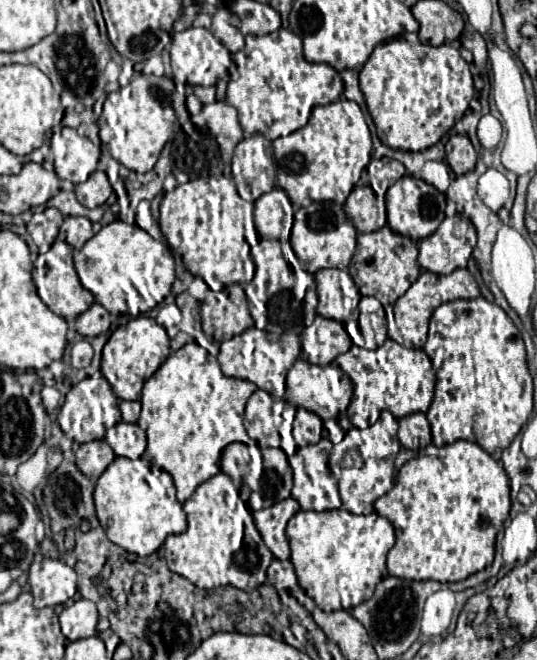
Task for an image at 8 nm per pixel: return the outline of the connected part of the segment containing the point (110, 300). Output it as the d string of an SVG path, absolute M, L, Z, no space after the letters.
M115 220L103 226L91 240L81 248L85 260L75 260L75 270L81 284L95 296L95 300L111 314L149 312L171 292L175 280L173 254L165 242L151 238L139 226Z

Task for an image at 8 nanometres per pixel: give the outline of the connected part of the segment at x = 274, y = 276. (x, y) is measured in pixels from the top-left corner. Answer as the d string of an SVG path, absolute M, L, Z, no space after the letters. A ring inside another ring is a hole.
M283 190L281 192L283 192L281 194L281 206L285 210L285 216L283 216L283 222L281 222L283 228L281 228L279 238L277 240L261 240L259 237L259 240L249 242L251 244L251 258L255 262L255 278L253 278L251 284L255 286L255 290L259 294L259 300L263 300L267 304L267 316L271 318L271 322L275 322L275 326L279 326L287 334L301 334L303 328L310 326L317 315L314 313L316 313L315 309L318 305L318 296L316 289L311 288L315 285L314 274L309 274L305 270L305 266L297 258L290 244L295 211L287 194ZM277 241L280 242L281 246L279 246L279 242ZM291 270L294 276L291 274ZM303 307L304 313L306 313L304 314L304 322Z

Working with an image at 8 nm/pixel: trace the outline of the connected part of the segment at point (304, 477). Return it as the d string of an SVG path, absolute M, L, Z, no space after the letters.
M297 454L297 458L293 458L293 476L295 480L293 480L291 496L299 502L301 510L323 512L323 510L341 508L341 498L333 474L309 478L309 474L305 472L305 460Z

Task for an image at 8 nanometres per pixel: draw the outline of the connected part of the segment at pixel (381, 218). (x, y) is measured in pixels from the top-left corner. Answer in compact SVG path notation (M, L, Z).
M388 157L372 158L367 166L367 172L370 177L370 186L377 196L377 225L381 228L387 222L386 192L390 186L405 175L405 166L401 162Z

